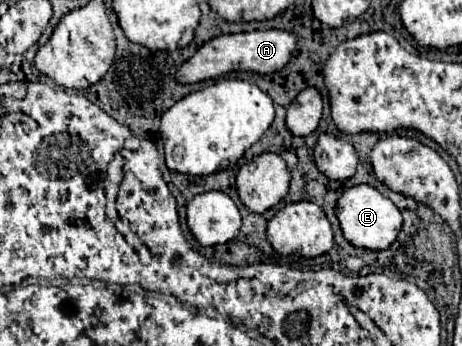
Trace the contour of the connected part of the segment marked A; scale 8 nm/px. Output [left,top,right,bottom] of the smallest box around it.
[177,30,297,84]

